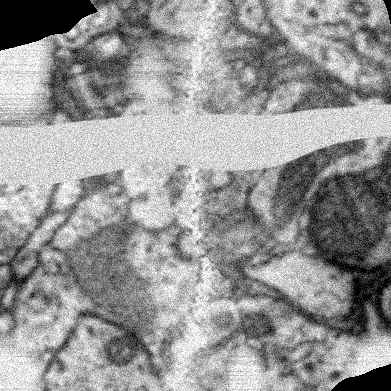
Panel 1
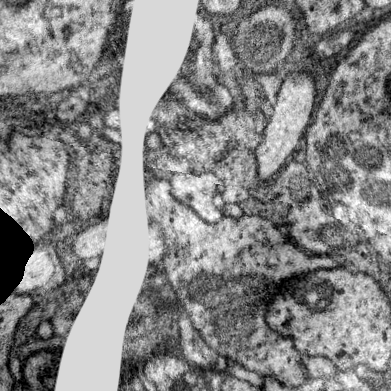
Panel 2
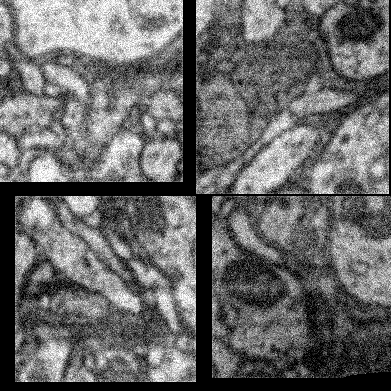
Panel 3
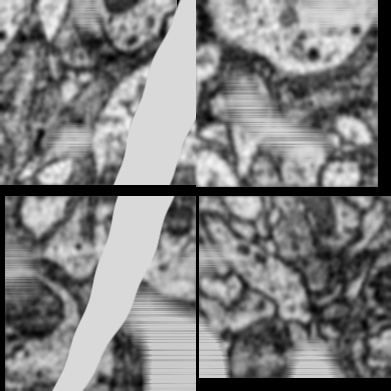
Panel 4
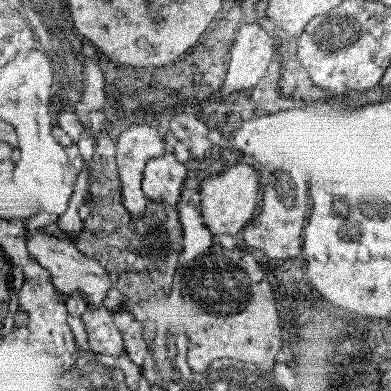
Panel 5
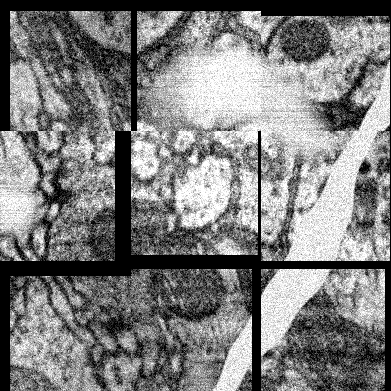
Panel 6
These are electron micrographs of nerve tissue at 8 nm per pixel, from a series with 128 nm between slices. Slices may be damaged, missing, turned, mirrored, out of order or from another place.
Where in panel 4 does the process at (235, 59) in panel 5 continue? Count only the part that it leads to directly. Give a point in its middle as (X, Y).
(54, 4)

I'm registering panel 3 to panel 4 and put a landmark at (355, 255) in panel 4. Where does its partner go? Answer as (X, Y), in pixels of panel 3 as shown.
(182, 246)

